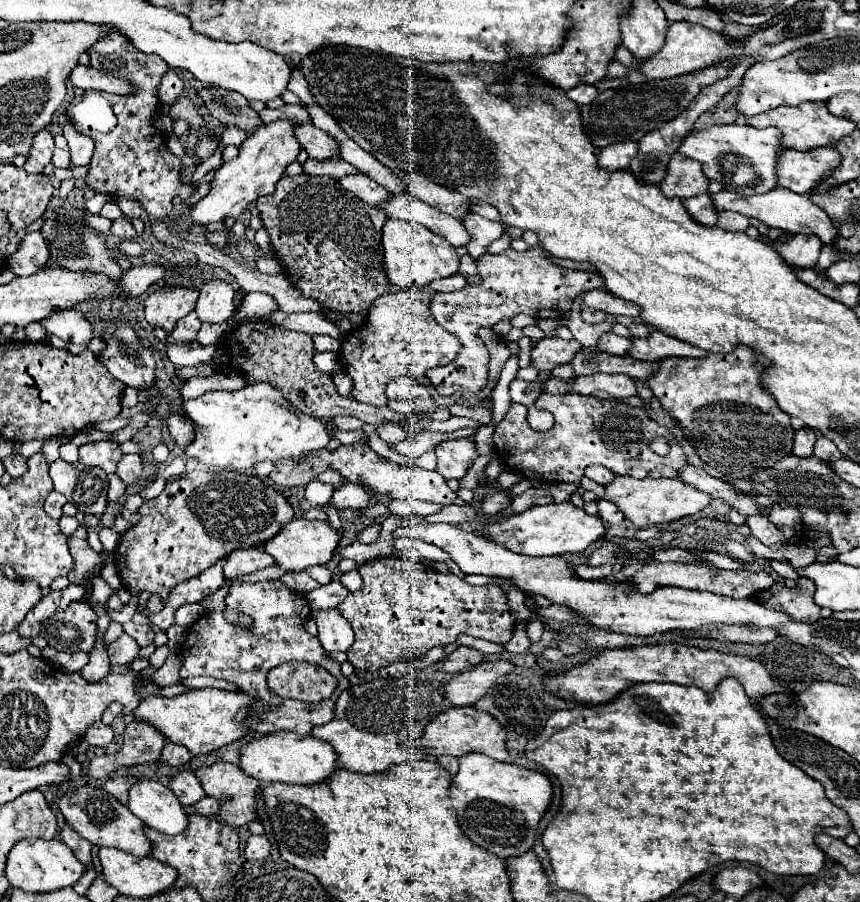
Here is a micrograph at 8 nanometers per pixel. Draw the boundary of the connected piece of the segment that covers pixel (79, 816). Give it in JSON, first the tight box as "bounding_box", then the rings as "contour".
{"bounding_box":[60,784,150,858],"contour":[[[84,784],[76,790],[68,790],[60,802],[60,812],[64,814],[66,822],[90,844],[96,846],[110,846],[110,848],[118,848],[124,852],[130,852],[138,858],[144,858],[150,854],[150,840],[144,836],[144,822],[140,818],[136,818],[124,804],[120,804],[114,796],[110,796],[106,790],[92,786],[92,784]]]}

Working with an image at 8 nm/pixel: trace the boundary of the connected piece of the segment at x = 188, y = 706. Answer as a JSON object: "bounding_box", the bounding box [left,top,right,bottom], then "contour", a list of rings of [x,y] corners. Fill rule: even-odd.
{"bounding_box":[134,680,254,754],"contour":[[[144,680],[144,688],[138,690],[138,696],[142,696],[144,702],[134,710],[134,718],[154,722],[154,726],[158,726],[158,730],[162,730],[162,734],[166,734],[170,742],[186,746],[188,750],[192,750],[192,754],[214,752],[234,740],[240,740],[250,730],[246,726],[246,718],[252,710],[254,698],[250,698],[244,692],[204,688],[204,690],[188,690],[178,698],[162,698],[154,694],[156,690],[160,688],[150,684],[150,680]]]}

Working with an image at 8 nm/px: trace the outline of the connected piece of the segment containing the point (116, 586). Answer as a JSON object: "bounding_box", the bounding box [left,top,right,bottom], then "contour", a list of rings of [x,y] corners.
{"bounding_box":[102,562,121,592],"contour":[[[114,562],[108,563],[102,568],[102,578],[112,586],[113,590],[117,592],[121,588],[121,579],[118,574],[116,564]]]}

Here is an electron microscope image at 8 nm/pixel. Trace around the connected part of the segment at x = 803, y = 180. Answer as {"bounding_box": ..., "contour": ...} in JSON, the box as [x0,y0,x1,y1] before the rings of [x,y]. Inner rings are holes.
{"bounding_box":[778,148,842,194],"contour":[[[788,148],[782,152],[782,158],[778,158],[778,184],[796,194],[808,194],[824,178],[828,178],[840,162],[842,156],[836,148],[810,152]]]}

